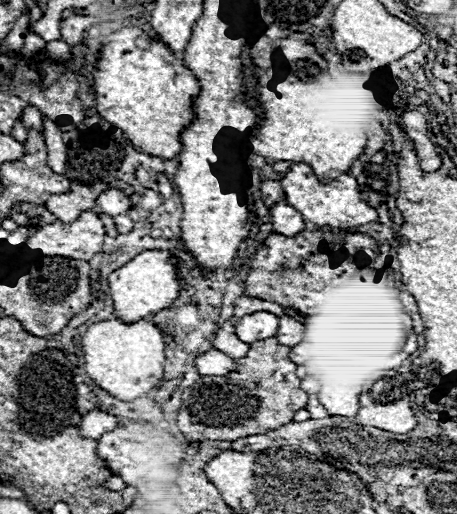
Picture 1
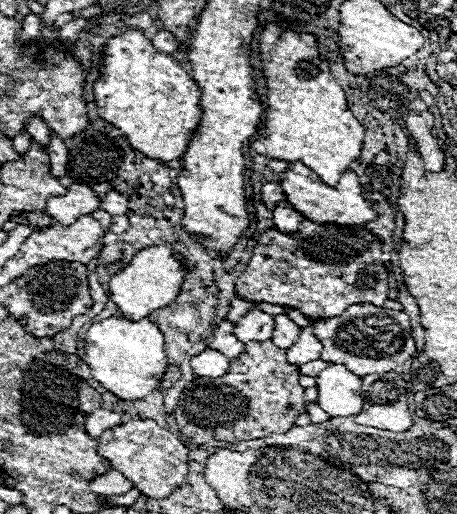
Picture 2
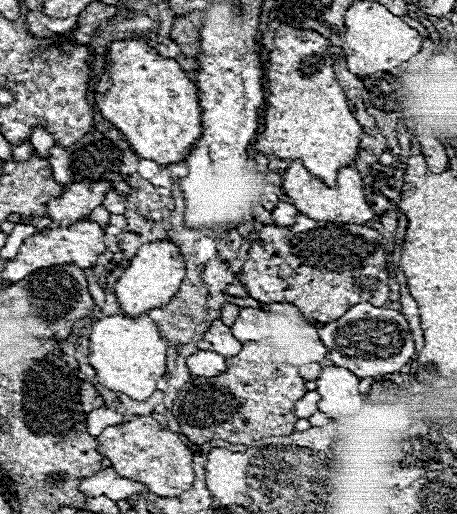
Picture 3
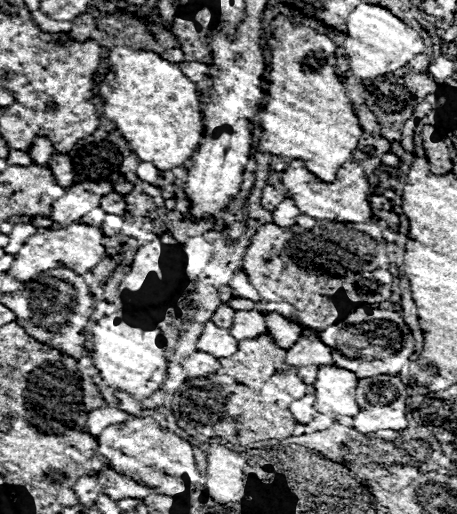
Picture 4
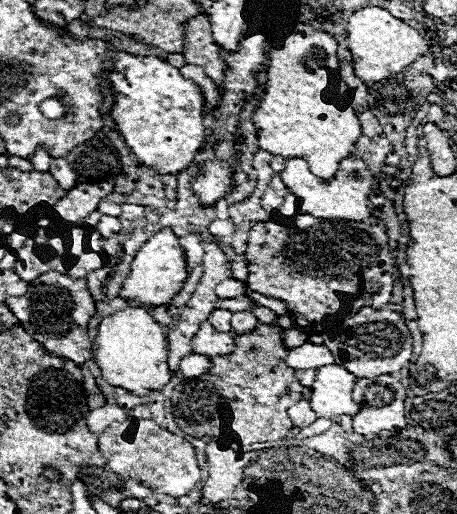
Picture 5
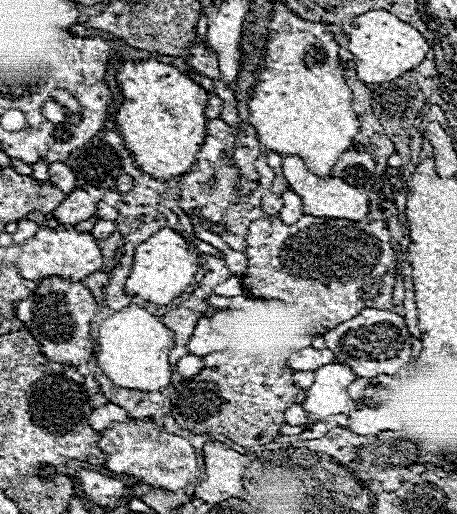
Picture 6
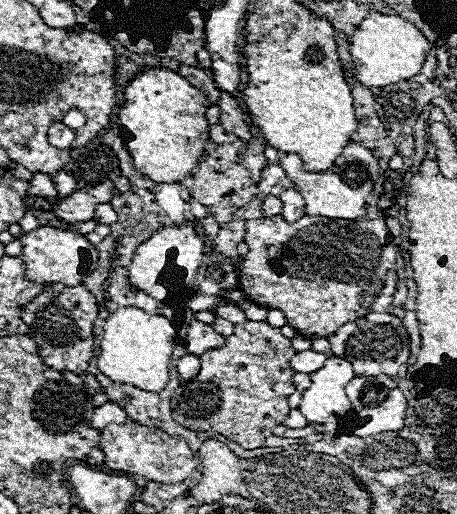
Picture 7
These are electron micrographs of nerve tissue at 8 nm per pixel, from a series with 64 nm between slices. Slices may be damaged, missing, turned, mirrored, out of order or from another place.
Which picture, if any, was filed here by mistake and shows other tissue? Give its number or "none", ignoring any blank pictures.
none

